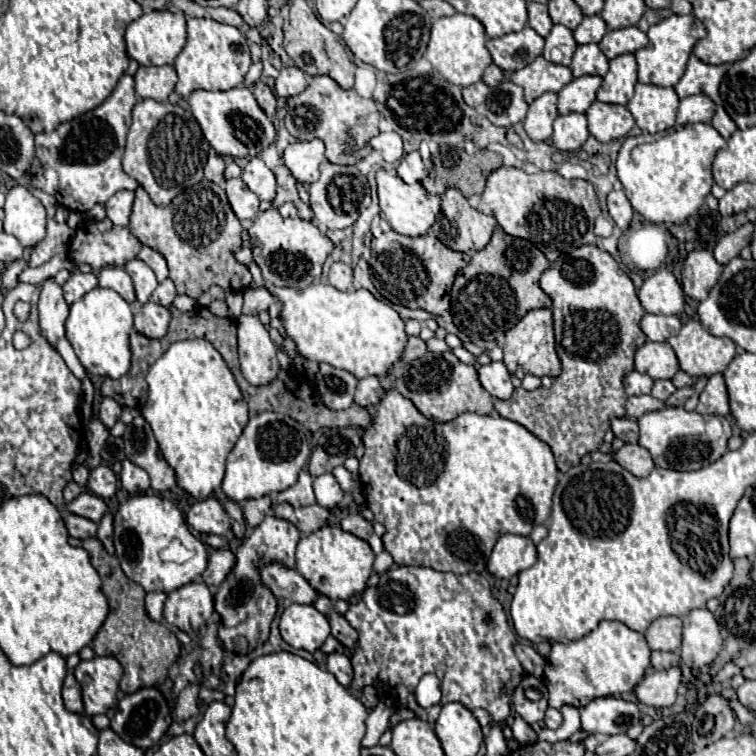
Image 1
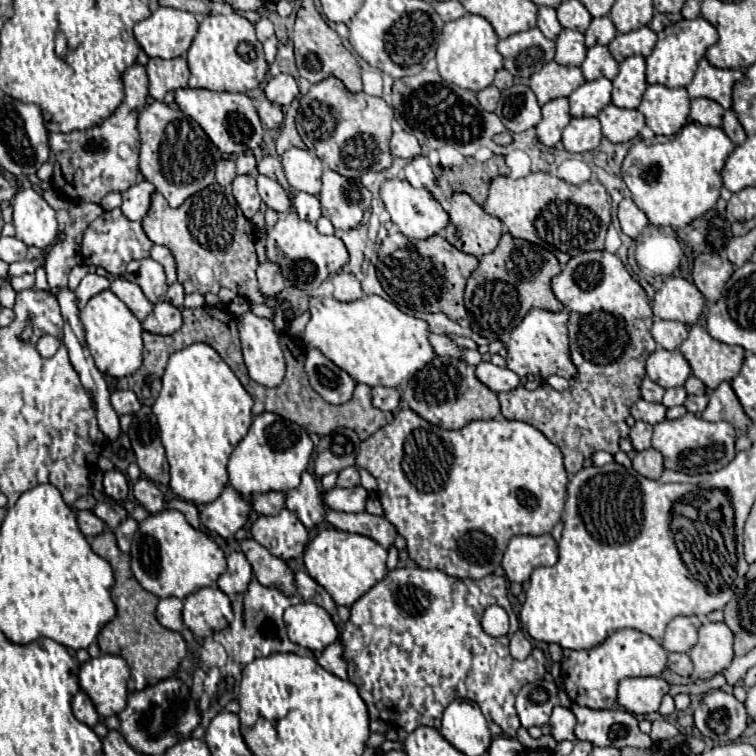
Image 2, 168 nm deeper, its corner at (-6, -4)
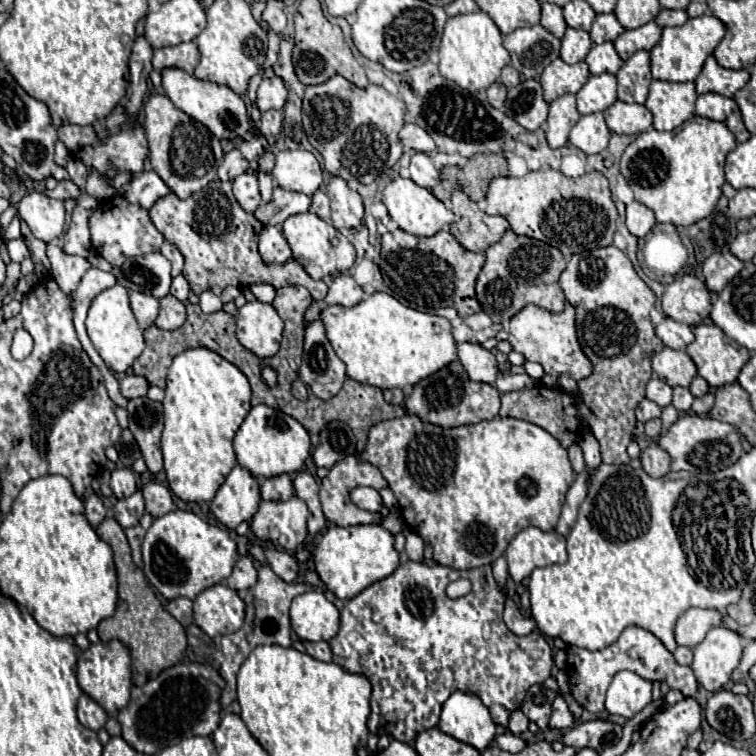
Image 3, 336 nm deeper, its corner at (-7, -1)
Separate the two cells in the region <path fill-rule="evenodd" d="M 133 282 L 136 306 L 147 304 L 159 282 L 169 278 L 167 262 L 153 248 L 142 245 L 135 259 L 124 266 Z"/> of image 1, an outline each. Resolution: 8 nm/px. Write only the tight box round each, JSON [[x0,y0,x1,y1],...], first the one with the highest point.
[[135,245,169,283],[124,259,158,306]]

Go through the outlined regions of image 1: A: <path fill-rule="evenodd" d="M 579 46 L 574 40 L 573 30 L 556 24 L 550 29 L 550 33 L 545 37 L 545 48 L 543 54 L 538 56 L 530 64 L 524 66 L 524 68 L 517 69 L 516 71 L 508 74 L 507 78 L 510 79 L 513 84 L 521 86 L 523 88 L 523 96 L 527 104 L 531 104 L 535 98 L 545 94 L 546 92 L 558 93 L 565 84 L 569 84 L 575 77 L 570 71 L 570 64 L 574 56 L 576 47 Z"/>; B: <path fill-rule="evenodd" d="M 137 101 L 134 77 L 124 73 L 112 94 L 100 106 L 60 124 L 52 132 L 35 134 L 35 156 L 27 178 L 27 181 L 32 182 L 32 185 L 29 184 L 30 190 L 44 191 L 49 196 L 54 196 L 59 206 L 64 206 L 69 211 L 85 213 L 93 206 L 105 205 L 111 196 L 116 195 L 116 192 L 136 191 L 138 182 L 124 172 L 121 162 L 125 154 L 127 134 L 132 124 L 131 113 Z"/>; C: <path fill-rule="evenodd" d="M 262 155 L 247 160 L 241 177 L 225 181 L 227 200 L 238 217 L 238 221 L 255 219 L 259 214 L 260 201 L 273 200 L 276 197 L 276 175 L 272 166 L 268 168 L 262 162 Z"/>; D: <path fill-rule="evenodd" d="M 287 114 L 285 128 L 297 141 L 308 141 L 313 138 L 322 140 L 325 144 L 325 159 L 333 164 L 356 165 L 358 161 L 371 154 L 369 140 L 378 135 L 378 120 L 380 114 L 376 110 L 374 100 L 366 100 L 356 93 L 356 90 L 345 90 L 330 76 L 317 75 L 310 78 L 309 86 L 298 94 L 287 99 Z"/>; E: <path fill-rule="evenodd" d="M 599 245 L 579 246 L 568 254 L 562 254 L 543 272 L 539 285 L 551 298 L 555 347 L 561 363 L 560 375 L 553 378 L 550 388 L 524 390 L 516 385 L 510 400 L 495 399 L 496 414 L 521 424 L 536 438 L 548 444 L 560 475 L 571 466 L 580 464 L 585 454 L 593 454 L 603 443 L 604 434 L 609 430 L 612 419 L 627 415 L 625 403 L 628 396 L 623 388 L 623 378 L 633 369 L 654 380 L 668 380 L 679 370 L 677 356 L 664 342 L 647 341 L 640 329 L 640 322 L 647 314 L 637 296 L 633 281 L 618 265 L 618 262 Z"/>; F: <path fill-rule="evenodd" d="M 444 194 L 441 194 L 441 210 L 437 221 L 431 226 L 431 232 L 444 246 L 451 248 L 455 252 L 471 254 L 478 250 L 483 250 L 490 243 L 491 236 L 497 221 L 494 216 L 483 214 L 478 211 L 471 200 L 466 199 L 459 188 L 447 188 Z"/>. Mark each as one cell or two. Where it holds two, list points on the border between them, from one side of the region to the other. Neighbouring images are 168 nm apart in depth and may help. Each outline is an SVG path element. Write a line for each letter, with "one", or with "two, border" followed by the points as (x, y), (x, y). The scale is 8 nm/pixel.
A: two, border (541, 56), (549, 61), (569, 66)
B: one
C: two, border (241, 177), (251, 189), (260, 200)
D: one
E: two, border (646, 340), (634, 352), (635, 368)
F: one

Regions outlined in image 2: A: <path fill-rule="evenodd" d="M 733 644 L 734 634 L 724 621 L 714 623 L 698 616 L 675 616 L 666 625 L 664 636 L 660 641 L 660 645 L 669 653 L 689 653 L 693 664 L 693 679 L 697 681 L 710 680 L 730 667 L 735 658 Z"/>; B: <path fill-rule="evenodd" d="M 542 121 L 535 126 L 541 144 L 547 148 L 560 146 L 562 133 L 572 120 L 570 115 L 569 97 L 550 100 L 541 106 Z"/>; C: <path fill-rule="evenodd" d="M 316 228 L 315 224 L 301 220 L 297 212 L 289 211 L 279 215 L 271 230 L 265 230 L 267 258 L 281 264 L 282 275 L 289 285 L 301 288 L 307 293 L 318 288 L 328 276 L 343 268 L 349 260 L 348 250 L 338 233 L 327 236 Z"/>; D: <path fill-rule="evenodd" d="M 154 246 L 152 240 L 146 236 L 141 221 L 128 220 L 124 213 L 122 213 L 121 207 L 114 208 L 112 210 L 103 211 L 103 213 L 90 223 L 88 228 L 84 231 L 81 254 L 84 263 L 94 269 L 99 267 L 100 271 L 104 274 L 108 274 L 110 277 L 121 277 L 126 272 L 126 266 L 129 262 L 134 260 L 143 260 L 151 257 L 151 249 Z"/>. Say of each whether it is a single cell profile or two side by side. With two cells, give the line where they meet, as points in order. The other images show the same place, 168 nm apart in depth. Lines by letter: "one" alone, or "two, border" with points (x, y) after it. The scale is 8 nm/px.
A: two, border (704, 620), (698, 628), (698, 637), (689, 652)
B: one
C: one
D: one

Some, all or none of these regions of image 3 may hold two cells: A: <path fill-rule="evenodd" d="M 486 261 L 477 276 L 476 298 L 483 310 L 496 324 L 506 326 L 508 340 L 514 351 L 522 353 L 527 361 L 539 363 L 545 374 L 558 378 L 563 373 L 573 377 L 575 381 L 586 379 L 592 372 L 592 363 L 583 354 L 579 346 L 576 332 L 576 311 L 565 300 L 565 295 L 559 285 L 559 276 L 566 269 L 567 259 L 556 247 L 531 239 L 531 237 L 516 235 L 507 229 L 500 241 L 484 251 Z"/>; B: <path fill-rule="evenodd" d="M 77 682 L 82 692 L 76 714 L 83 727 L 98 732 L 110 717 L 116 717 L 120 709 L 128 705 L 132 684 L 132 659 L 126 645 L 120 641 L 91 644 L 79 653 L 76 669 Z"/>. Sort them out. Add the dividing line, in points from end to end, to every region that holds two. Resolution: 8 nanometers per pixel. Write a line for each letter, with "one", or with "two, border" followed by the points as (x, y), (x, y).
A: two, border (566, 302), (563, 310), (560, 312), (553, 312), (534, 303), (527, 304), (506, 325)
B: two, border (82, 692), (84, 691), (90, 696), (108, 715)

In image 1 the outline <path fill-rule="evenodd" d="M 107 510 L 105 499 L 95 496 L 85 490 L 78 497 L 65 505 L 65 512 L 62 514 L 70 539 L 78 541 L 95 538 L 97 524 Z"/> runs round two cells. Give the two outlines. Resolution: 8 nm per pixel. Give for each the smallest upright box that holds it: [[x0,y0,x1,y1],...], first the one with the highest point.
[[65,490,108,525],[62,513,98,541]]

